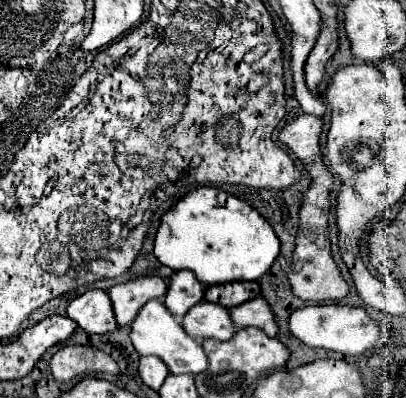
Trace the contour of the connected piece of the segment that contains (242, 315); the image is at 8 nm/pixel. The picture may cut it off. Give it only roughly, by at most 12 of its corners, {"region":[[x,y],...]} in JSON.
{"region":[[263,298],[229,310],[237,328],[255,326],[267,336],[279,332]]}

